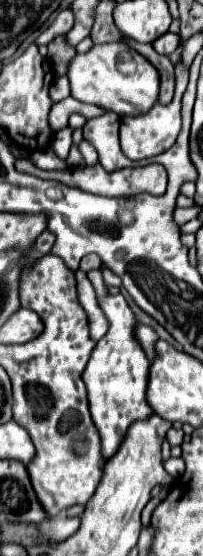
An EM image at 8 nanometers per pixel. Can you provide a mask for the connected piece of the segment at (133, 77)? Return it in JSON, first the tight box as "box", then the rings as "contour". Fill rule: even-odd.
{"box":[66,43,160,117],"contour":[[[100,43],[86,53],[76,53],[76,57],[68,65],[66,77],[70,81],[70,91],[74,99],[98,105],[106,111],[114,111],[124,117],[148,113],[158,101],[160,91],[158,71],[150,65],[148,59],[144,59],[126,43]],[[126,61],[134,63],[132,71],[128,71],[130,67],[124,67]]]}

